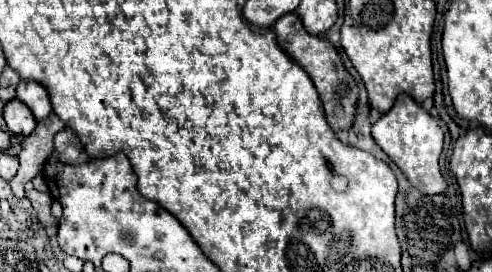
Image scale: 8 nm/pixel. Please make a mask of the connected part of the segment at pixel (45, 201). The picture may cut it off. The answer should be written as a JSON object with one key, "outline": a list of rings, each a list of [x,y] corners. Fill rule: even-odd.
{"outline":[[[32,190],[32,192],[28,192],[26,196],[30,198],[30,202],[32,202],[32,206],[34,206],[36,214],[38,214],[38,220],[40,220],[44,226],[48,226],[48,224],[56,224],[56,222],[54,222],[54,218],[52,218],[52,214],[50,214],[52,196],[50,196],[48,192]]]}

